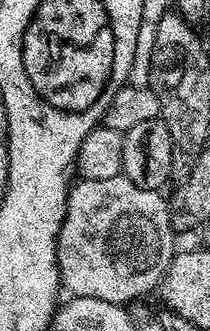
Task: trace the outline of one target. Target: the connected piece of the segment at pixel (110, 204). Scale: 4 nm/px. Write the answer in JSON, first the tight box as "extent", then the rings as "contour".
{"extent":[58,175,176,306],"contour":[[[121,175],[112,179],[75,180],[66,196],[66,214],[58,236],[58,280],[61,288],[76,297],[104,299],[121,306],[153,289],[155,292],[161,286],[162,276],[176,252],[170,207],[162,195],[157,189],[136,187],[136,183]]]}

